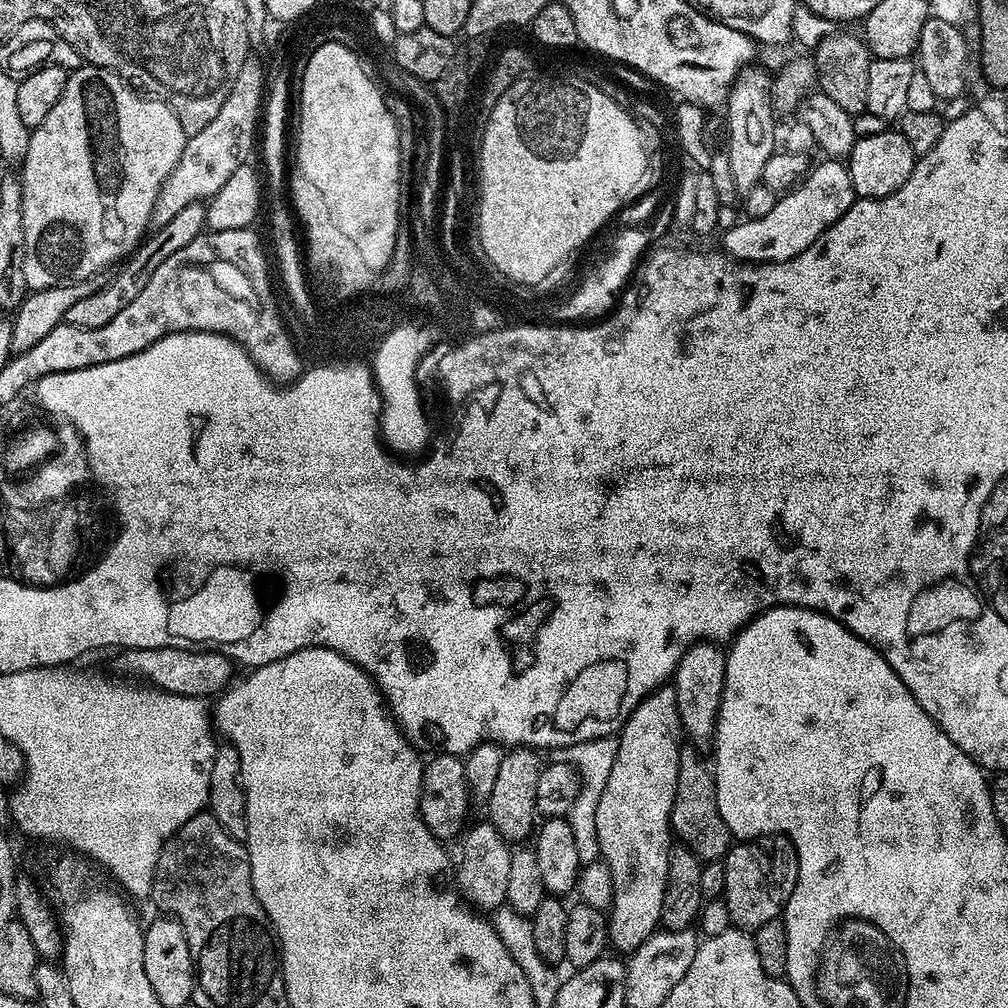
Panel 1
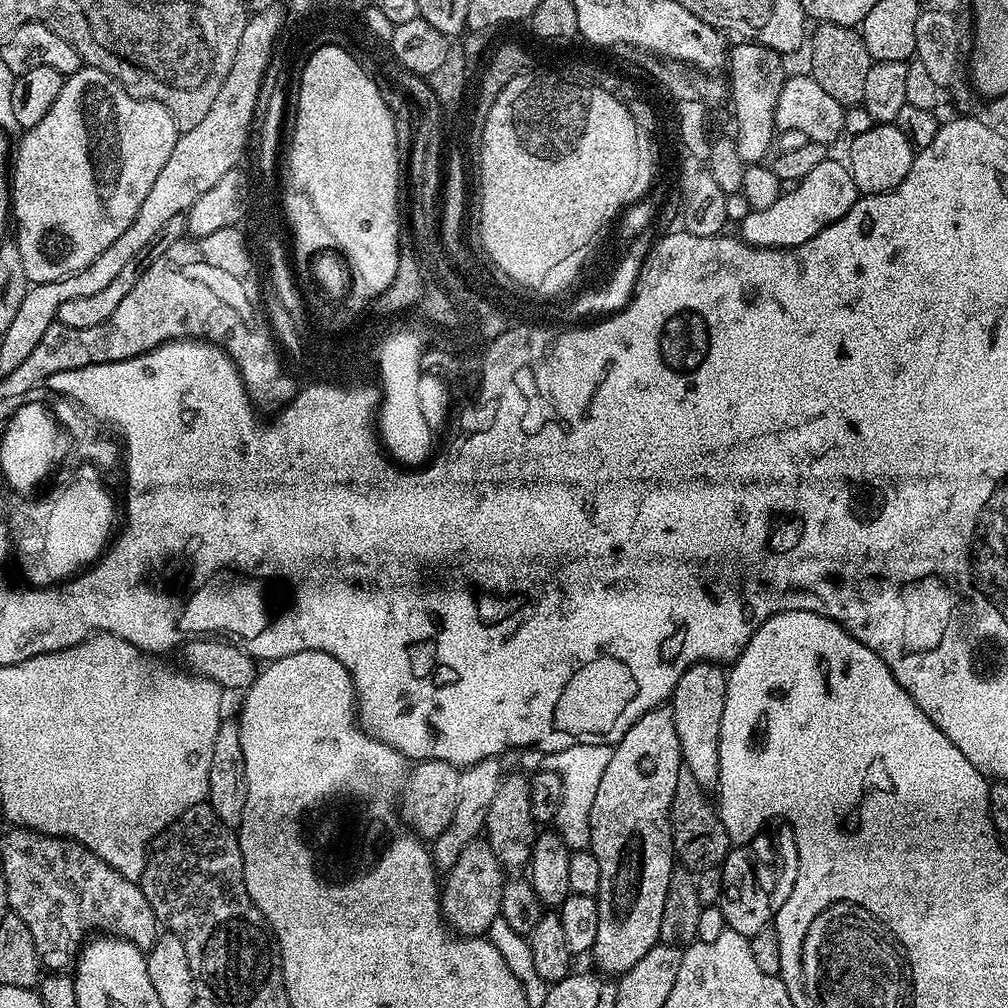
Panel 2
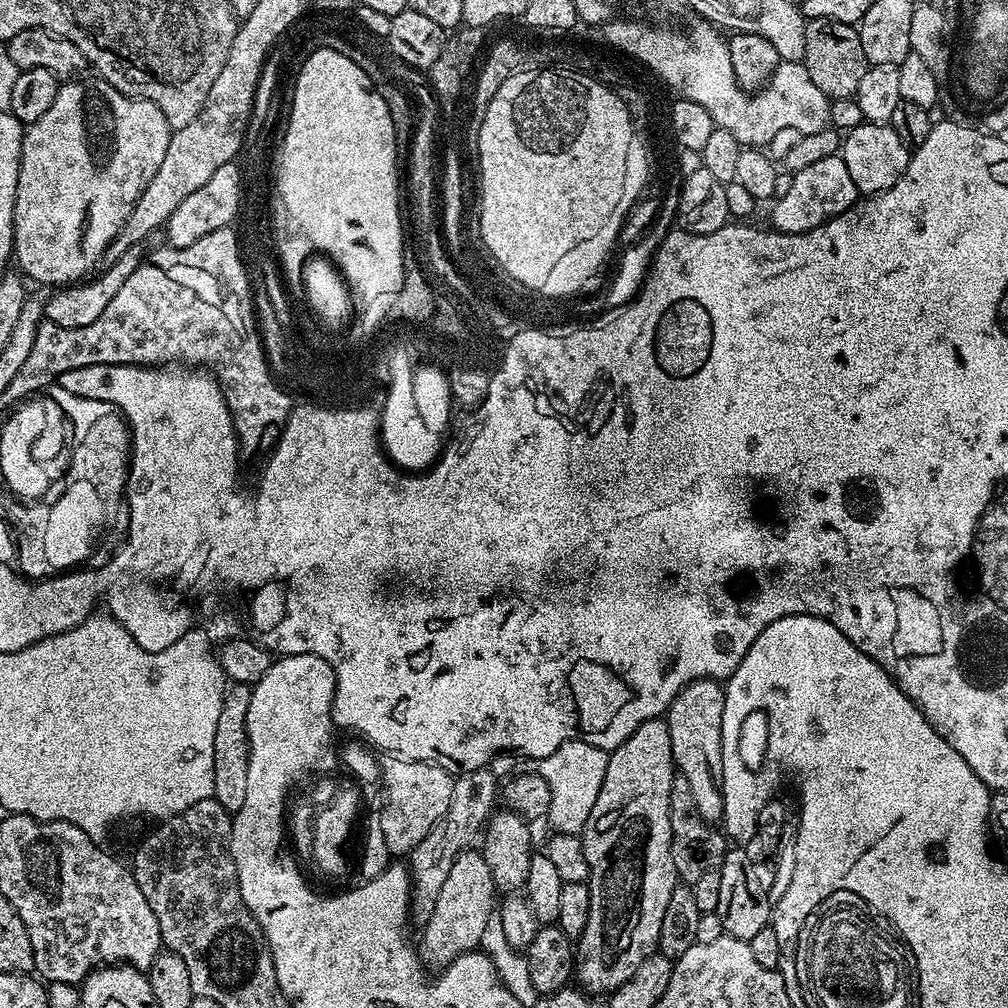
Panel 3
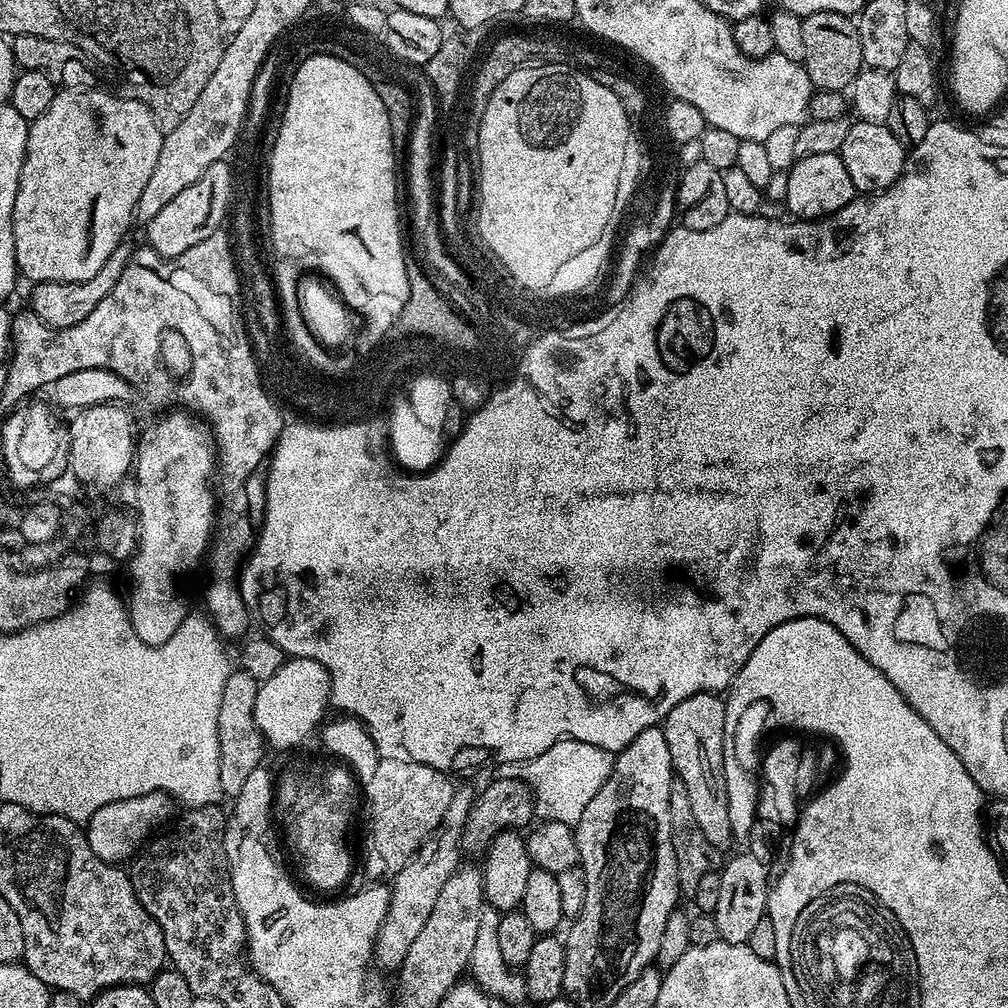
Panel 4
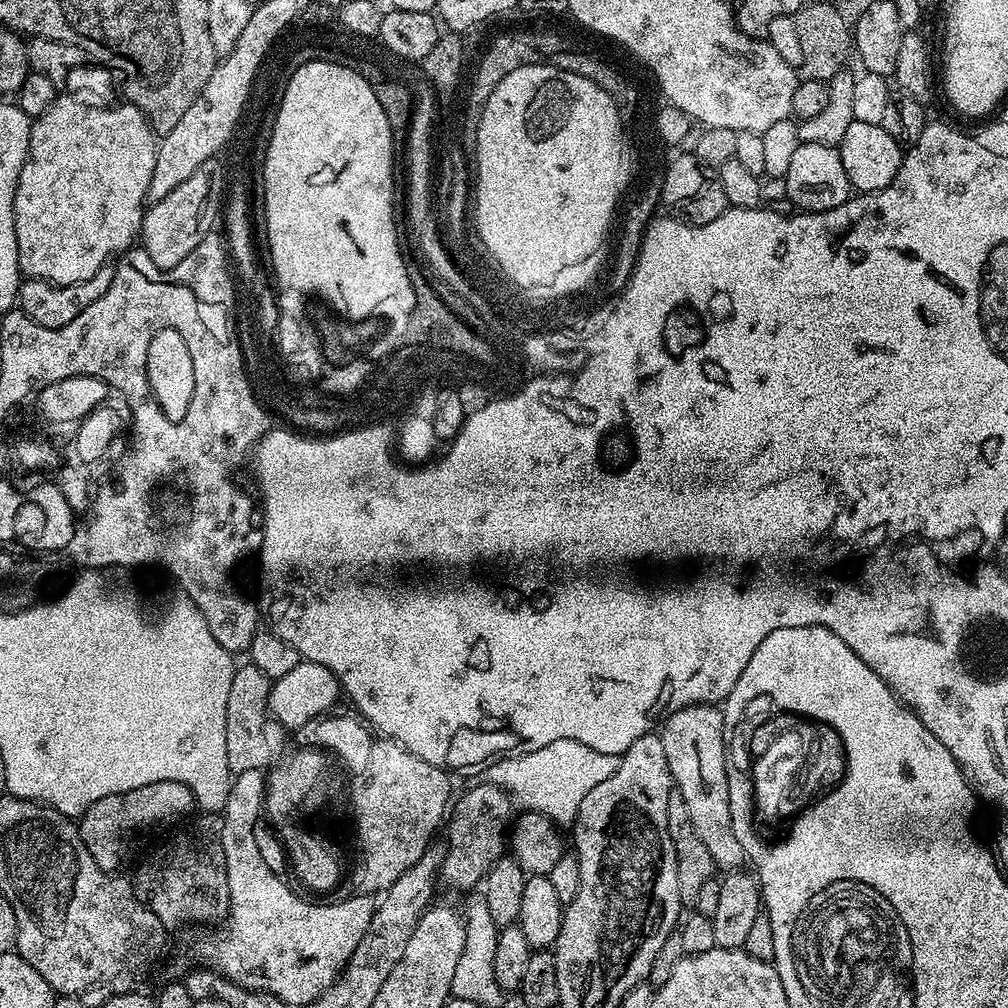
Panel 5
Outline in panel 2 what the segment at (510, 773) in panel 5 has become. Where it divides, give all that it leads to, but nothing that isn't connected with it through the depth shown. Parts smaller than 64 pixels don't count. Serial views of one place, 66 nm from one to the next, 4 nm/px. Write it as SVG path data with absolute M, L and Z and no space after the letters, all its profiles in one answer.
M575 744L551 753L551 771L562 778L562 802L554 821L554 831L566 842L569 850L584 850L590 845L590 806L594 806L594 794L598 794L598 782L606 774L612 748L606 744Z

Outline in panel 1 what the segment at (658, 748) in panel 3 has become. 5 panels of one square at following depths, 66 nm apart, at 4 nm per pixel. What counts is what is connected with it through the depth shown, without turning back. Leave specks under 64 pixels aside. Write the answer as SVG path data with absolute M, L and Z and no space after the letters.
M672 686L655 688L649 696L632 711L630 718L618 733L618 754L614 758L614 770L598 800L594 822L598 825L599 859L608 865L610 878L614 878L612 907L607 909L608 939L617 953L631 954L646 938L657 931L661 923L663 895L666 894L669 851L674 844L672 830L672 807L678 786L678 766L682 747L682 729L676 689Z

